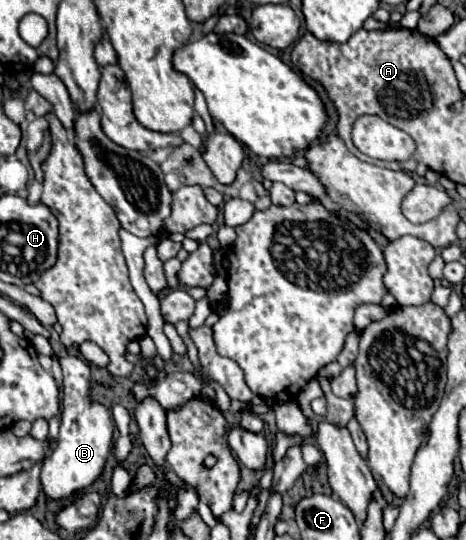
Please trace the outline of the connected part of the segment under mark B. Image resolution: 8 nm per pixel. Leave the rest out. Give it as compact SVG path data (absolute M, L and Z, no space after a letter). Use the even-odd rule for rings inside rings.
M78 357L60 359L64 373L64 411L60 437L54 453L42 463L42 491L48 499L66 499L76 491L90 487L102 473L112 447L114 421L110 411L100 403L90 403L90 367Z

